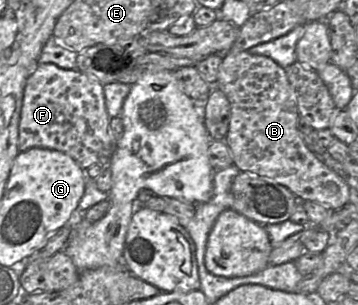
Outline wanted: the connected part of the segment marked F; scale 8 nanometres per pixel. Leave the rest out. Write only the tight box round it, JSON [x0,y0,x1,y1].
[18,63,115,169]

